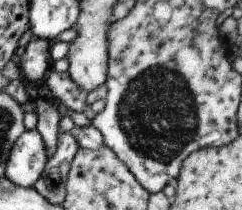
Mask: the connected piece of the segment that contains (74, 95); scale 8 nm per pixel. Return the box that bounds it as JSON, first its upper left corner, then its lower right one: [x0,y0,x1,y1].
[46,70,88,112]

